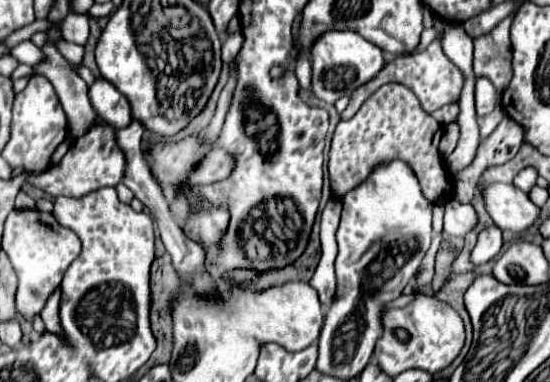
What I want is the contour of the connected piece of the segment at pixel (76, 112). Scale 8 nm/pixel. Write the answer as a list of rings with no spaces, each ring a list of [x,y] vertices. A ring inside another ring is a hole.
[[[47,44],[41,50],[49,60],[35,66],[35,72],[47,76],[55,84],[59,100],[69,118],[67,138],[77,139],[81,132],[85,132],[85,128],[89,128],[89,120],[93,120],[95,116],[89,96],[85,94],[87,84],[83,82],[83,78],[73,74],[69,62],[57,52],[53,44]]]

